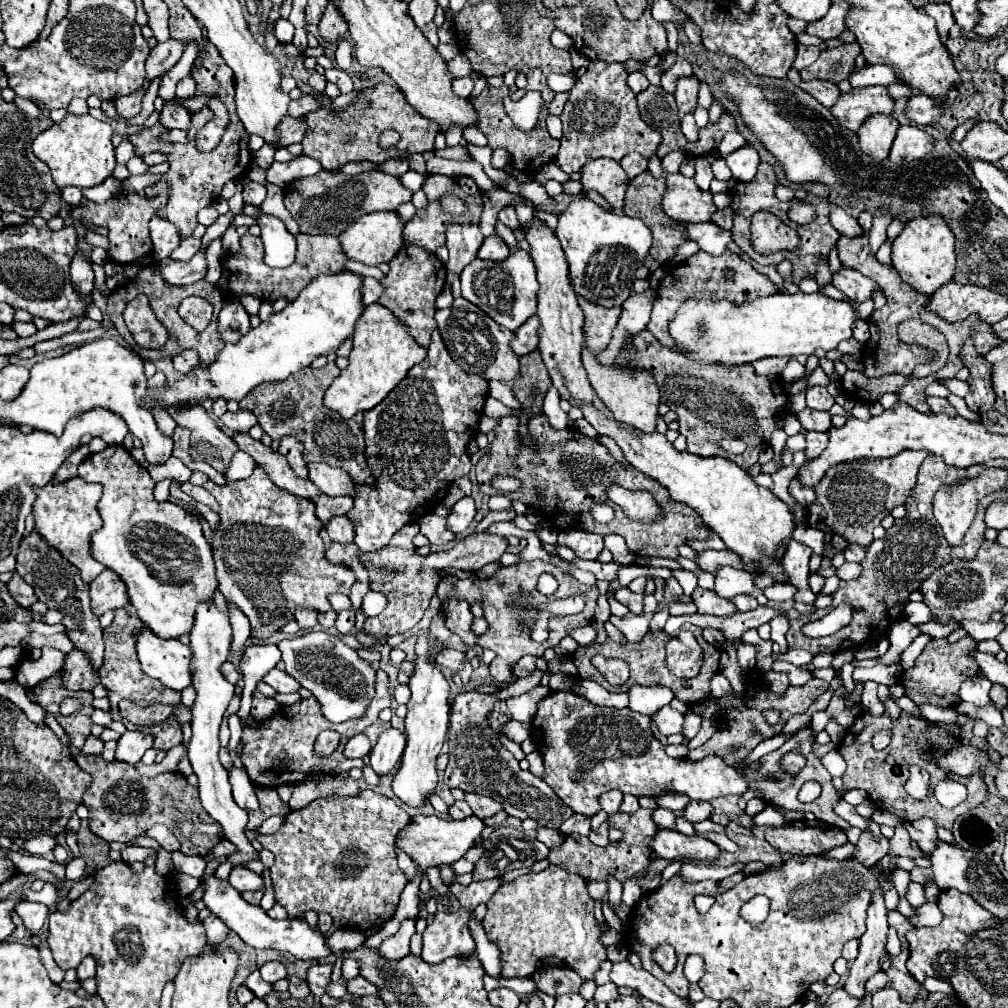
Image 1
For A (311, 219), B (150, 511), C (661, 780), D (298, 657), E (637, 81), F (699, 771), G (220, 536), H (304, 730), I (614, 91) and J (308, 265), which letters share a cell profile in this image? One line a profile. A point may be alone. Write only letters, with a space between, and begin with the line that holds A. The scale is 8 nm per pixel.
A
B
C F
D
E
G
H
I
J

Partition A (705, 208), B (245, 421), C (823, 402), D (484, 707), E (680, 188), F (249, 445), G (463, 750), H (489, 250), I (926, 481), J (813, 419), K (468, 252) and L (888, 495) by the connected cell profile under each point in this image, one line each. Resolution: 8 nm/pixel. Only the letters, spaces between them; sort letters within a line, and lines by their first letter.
A E
B
C
D G
F
H
I
J
K
L

